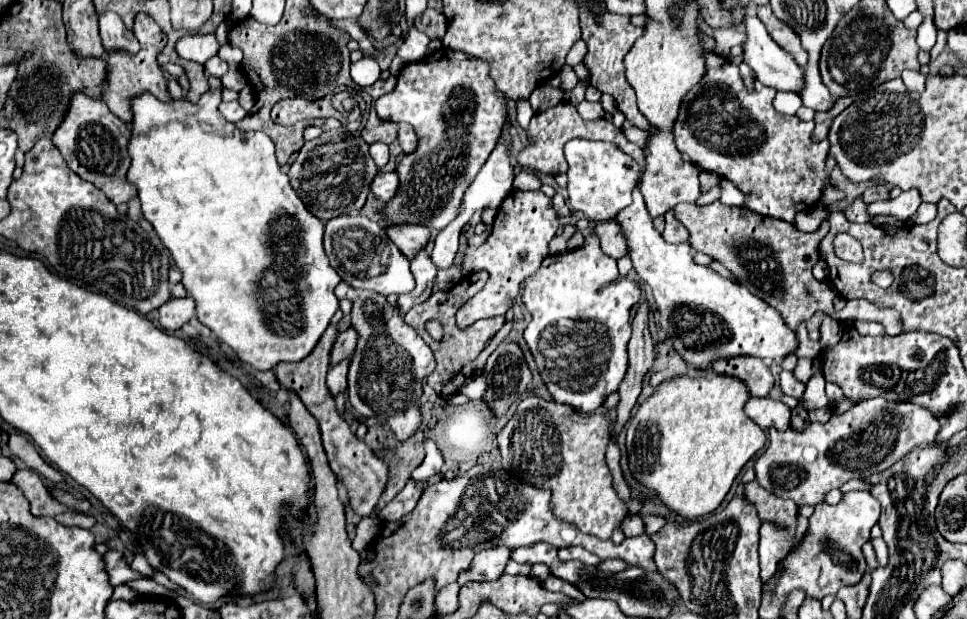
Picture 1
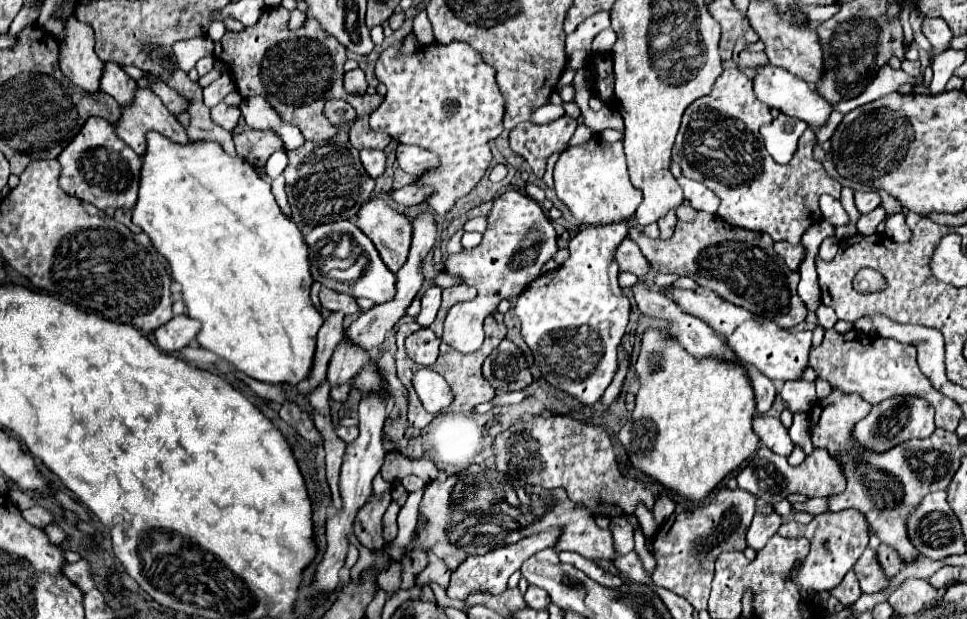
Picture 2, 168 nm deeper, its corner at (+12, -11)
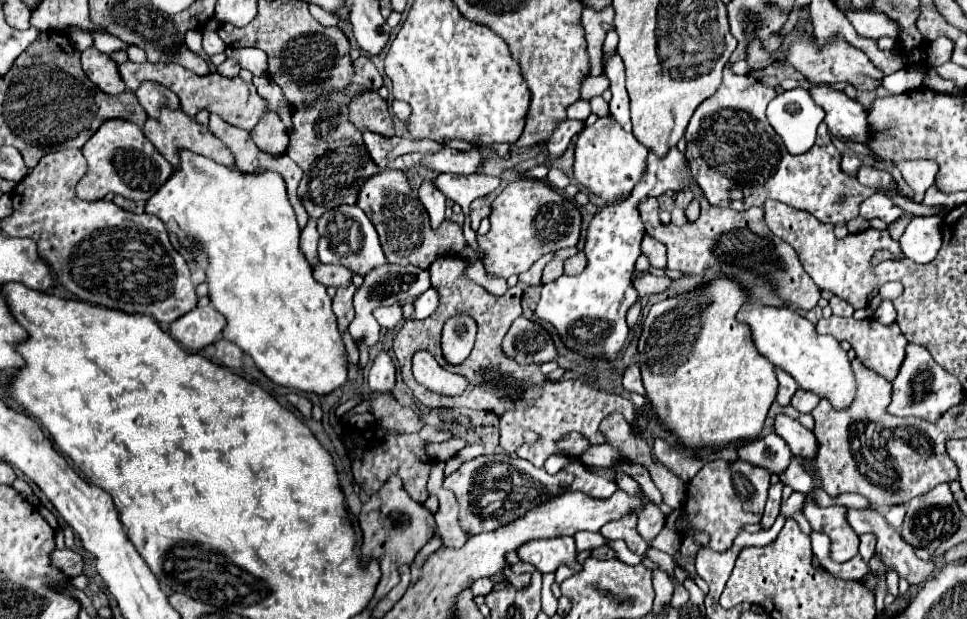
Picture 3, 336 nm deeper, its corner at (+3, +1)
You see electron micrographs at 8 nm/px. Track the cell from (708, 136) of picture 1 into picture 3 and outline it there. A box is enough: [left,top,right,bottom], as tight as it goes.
[685,67,877,225]

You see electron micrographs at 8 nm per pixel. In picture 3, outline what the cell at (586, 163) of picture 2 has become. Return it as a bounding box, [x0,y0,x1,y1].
[575,117,649,203]

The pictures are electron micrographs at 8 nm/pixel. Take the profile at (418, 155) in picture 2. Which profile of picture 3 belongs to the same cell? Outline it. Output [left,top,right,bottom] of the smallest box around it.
[425,147,481,175]

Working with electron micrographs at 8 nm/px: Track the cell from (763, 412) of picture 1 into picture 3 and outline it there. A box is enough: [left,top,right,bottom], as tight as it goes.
[775,415,819,459]

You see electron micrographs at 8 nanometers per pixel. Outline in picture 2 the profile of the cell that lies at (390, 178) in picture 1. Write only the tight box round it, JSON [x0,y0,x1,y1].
[388,185,428,207]

